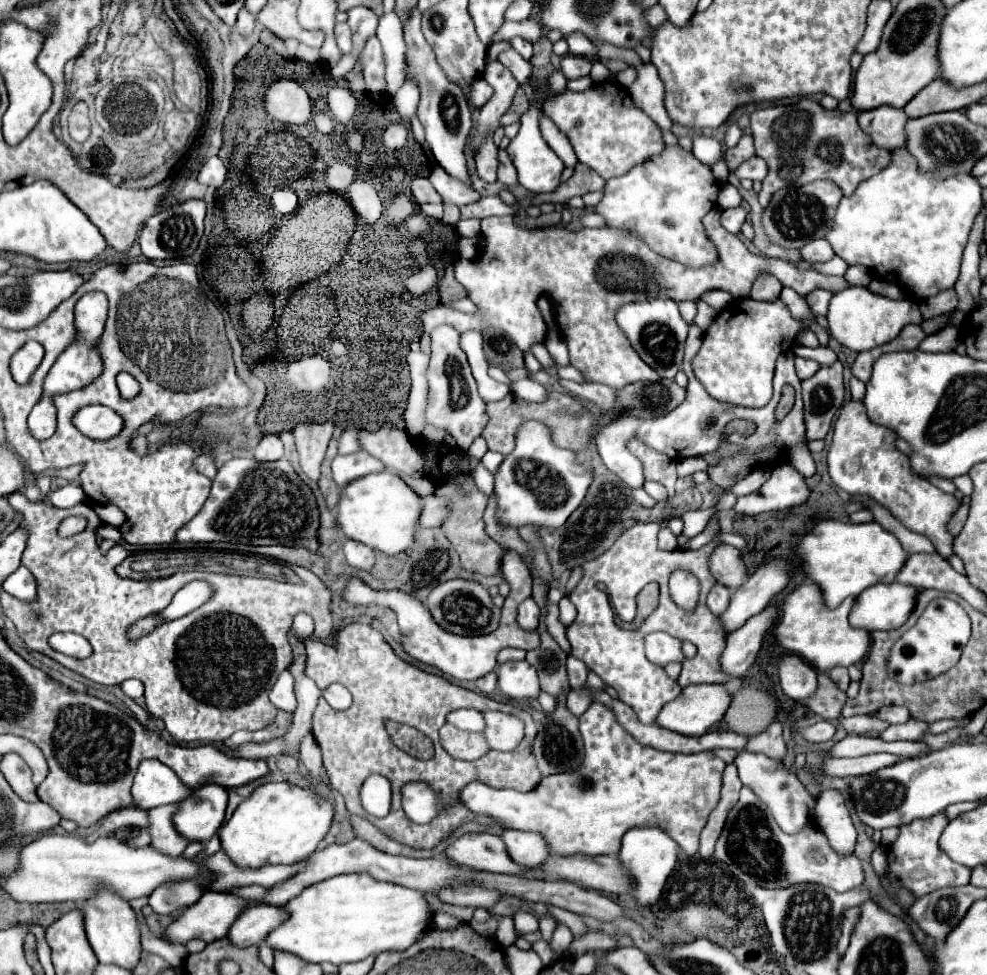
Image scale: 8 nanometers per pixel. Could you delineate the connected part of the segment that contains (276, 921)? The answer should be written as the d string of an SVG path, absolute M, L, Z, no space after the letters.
M259 903L259 907L251 907L247 909L229 929L229 939L231 943L239 945L239 947L249 947L249 945L261 945L267 935L281 925L285 919L289 919L289 913L283 905L279 907L271 907L269 903L263 905Z

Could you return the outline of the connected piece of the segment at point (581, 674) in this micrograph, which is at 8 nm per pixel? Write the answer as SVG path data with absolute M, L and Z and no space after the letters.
M573 655L567 657L567 675L569 675L569 683L571 683L573 689L583 687L585 679L587 679L587 673L589 673L589 669L587 669L587 665L583 661L575 659Z

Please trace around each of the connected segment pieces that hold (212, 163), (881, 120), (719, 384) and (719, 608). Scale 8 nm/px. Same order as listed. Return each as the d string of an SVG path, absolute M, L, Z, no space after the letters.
M209 157L203 167L199 169L197 173L197 181L199 183L205 183L205 185L211 185L211 187L219 187L223 181L225 181L225 165L219 157Z
M881 105L871 111L859 113L859 127L871 135L873 143L883 149L895 149L905 145L905 111L889 105Z
M735 299L731 301L705 331L703 345L693 357L693 373L705 387L705 391L723 403L759 409L765 407L773 395L773 371L775 361L783 351L789 351L795 343L795 335L805 329L795 321L781 299L755 301Z
M715 585L711 589L711 593L707 595L707 607L715 613L715 615L721 615L727 607L729 607L729 601L731 601L731 591L723 585Z

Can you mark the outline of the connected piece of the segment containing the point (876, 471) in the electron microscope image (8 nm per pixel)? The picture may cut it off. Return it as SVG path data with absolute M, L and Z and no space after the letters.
M847 401L835 423L833 441L827 453L827 467L833 483L851 495L869 495L887 507L907 529L925 535L945 559L955 555L953 535L947 529L951 515L959 509L961 499L947 495L925 477L911 471L909 459L895 447L895 431L873 423L861 401Z

